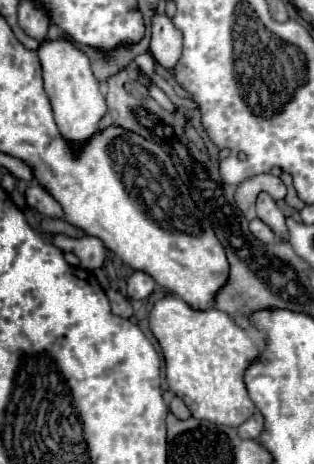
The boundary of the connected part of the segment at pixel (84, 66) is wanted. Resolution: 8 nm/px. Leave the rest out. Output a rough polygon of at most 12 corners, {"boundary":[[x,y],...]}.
{"boundary":[[66,37],[42,41],[44,89],[78,149],[106,113],[90,59]]}

